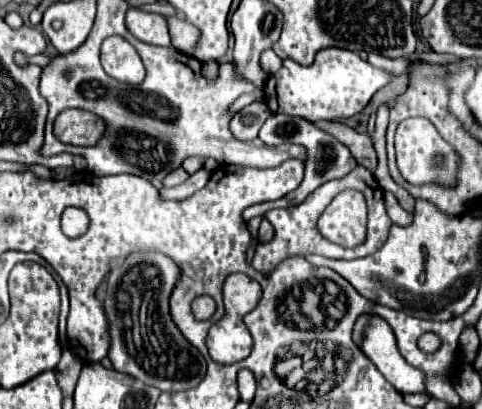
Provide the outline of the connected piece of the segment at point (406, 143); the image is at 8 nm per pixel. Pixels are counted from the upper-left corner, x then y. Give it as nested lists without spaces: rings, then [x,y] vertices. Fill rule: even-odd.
[[[423,117],[403,121],[395,133],[395,151],[397,151],[397,167],[399,167],[401,175],[411,185],[426,183],[436,183],[446,187],[455,185],[460,158],[457,151],[435,131],[431,121],[427,121]],[[435,153],[441,153],[445,156],[443,167],[434,165]]]

